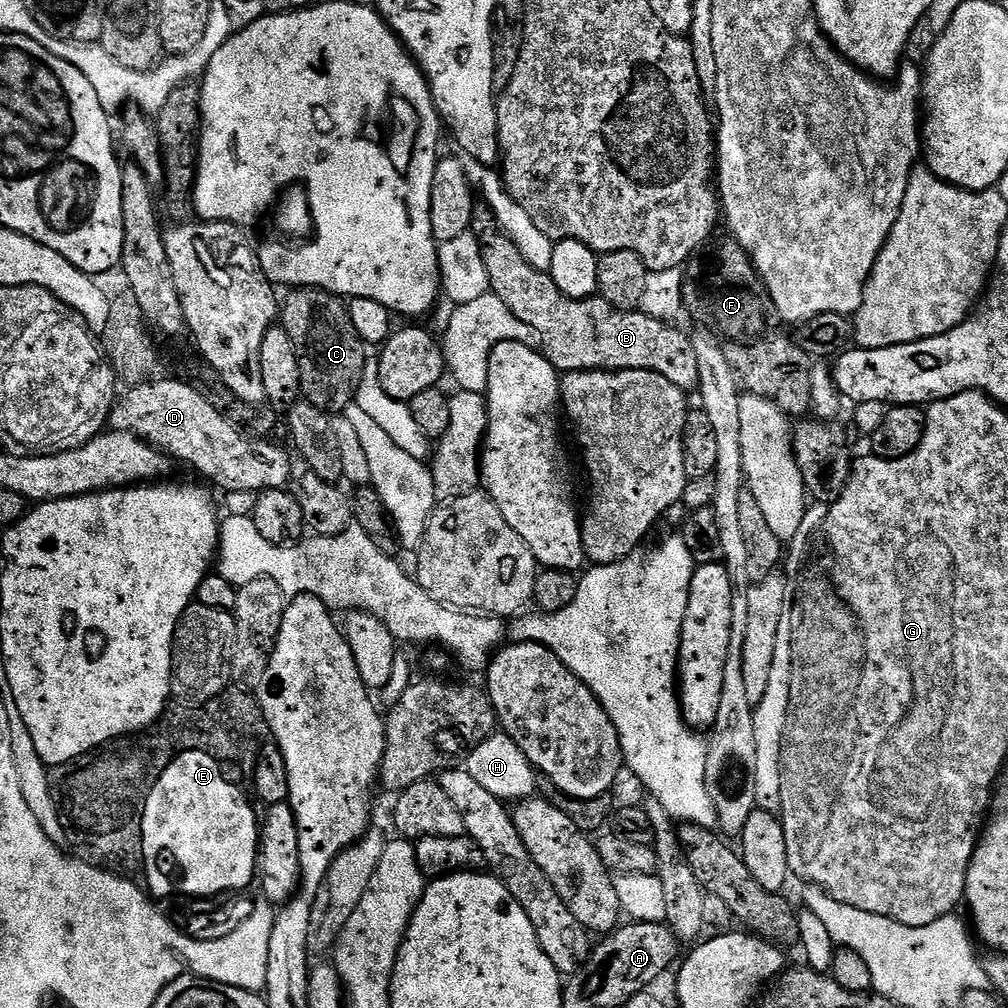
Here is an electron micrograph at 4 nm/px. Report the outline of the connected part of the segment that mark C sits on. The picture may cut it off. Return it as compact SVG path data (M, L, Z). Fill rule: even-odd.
M294 288L287 294L289 296L286 298L284 296L282 300L282 326L286 334L290 334L290 342L296 351L303 399L327 414L343 413L344 408L357 399L356 391L364 380L364 351L366 351L363 338L358 334L358 330L354 330L354 322L350 322L345 297L324 292L321 288Z

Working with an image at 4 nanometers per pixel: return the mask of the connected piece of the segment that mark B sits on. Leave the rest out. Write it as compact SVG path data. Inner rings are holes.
M487 206L473 207L471 231L480 240L480 249L482 250L482 258L486 262L486 270L488 271L488 287L491 295L502 298L502 302L506 302L506 306L510 311L512 311L522 322L526 322L526 326L530 326L530 330L538 330L544 356L556 367L557 372L567 374L570 372L621 372L622 370L650 370L651 372L657 372L666 378L670 378L670 382L674 382L674 386L678 386L679 388L691 390L691 388L695 389L697 387L699 382L699 372L697 355L694 352L694 346L692 345L692 337L687 331L684 333L683 330L680 329L680 326L677 326L676 324L668 324L665 320L659 320L658 318L650 318L644 312L639 310L635 312L623 312L621 308L616 308L610 302L603 300L603 298L575 300L566 294L562 294L562 290L558 290L558 286L552 281L552 277L549 273L540 272L538 269L535 269L534 266L532 266L530 262L522 256L518 250L518 246L514 244L506 233L501 231L499 225L496 223L495 217L492 215L491 209Z

